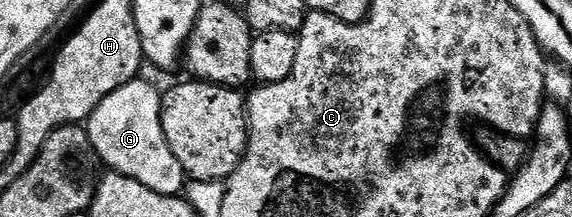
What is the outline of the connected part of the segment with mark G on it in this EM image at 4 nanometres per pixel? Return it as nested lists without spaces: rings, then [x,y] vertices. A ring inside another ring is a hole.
[[[144,79],[130,81],[125,87],[113,91],[91,112],[85,128],[93,147],[99,152],[102,164],[108,170],[145,183],[149,191],[157,191],[166,197],[178,197],[184,191],[185,174],[177,155],[165,139],[161,123],[163,99],[160,90],[155,90]]]

